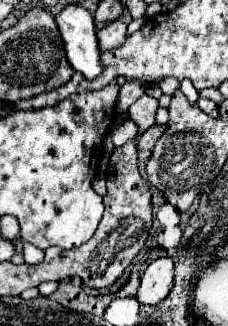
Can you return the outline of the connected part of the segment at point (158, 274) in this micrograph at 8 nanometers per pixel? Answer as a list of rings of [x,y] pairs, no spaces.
[[[160,257],[152,261],[140,279],[140,287],[136,293],[138,303],[142,305],[160,303],[170,293],[172,279],[174,279],[174,261],[170,257]]]

